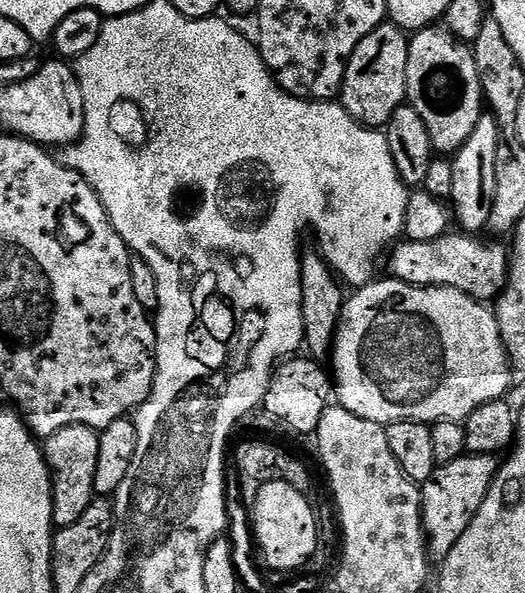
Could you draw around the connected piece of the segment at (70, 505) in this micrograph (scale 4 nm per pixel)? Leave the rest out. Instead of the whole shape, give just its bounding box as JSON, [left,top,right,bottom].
[43,425,100,529]

